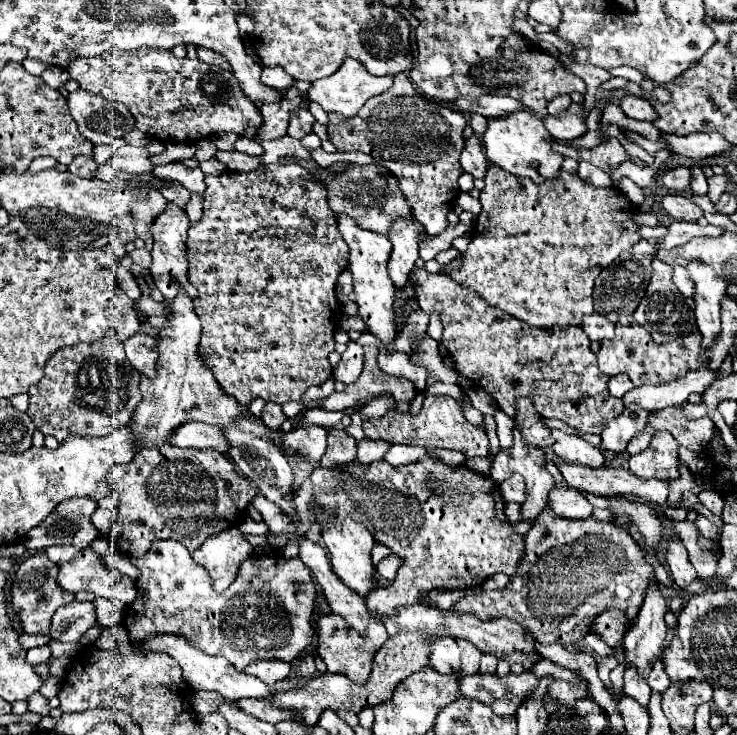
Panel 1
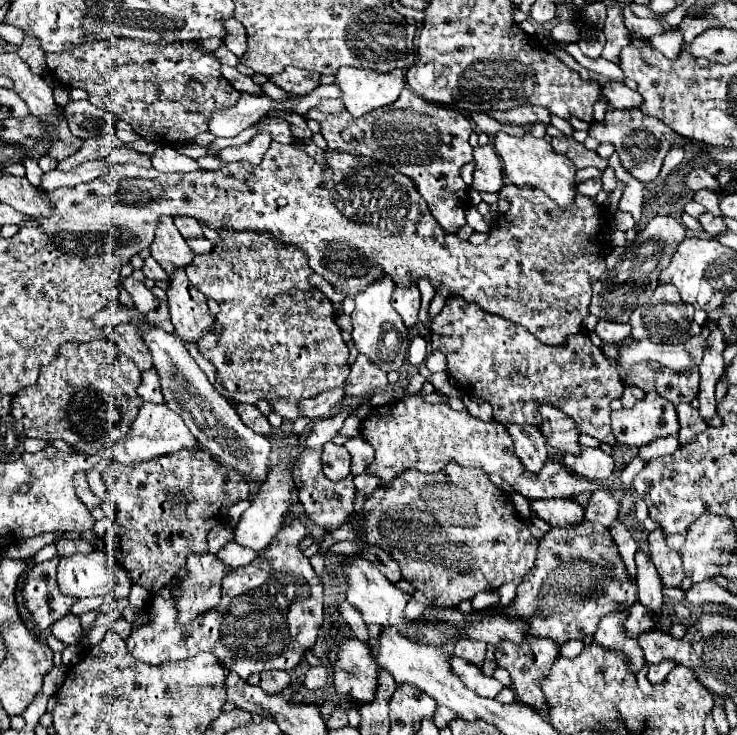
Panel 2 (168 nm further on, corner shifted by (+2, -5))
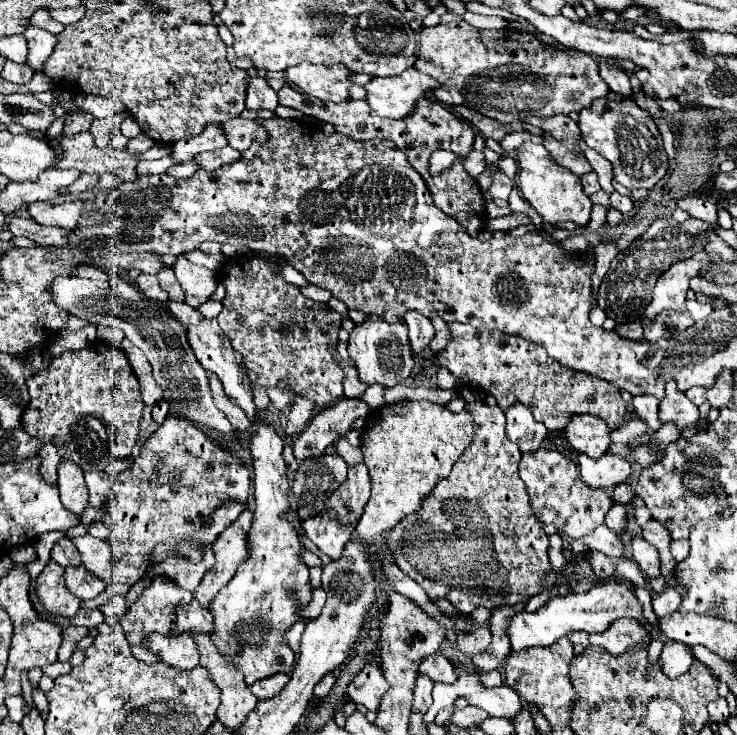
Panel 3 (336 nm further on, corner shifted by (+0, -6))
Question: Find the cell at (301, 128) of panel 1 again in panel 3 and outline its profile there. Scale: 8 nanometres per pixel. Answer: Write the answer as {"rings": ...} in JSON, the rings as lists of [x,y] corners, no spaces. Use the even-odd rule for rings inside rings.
{"rings":[[[232,118],[222,124],[222,130],[224,130],[224,136],[228,138],[228,146],[236,150],[246,150],[250,142],[264,142],[268,138],[264,128],[258,126],[254,120]]]}

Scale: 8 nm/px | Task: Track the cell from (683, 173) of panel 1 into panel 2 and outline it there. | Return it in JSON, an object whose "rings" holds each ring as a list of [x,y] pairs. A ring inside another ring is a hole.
{"rings":[[[694,169],[694,171],[690,171],[686,177],[684,177],[684,185],[690,189],[690,191],[698,191],[698,189],[714,189],[714,191],[718,191],[720,187],[718,187],[718,183],[716,183],[716,179],[714,179],[714,175],[710,175],[710,173],[706,173],[704,169]]]}

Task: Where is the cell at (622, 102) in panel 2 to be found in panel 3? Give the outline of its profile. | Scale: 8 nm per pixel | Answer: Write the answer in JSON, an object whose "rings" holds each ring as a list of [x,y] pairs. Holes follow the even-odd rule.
{"rings":[[[600,60],[600,62],[598,62],[598,72],[600,72],[600,76],[604,78],[604,82],[610,86],[612,92],[626,94],[626,96],[632,94],[628,74],[626,74],[618,64],[614,64],[612,60]]]}

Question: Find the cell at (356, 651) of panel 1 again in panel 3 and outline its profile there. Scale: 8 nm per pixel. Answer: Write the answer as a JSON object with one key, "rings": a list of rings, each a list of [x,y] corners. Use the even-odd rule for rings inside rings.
{"rings":[[[368,664],[348,686],[348,696],[354,704],[362,704],[366,710],[376,712],[386,690],[388,690],[388,682],[380,674],[378,664]]]}

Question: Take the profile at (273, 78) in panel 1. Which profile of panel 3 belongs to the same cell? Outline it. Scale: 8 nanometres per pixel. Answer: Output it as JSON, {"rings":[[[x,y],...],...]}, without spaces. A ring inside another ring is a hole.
{"rings":[[[298,64],[286,70],[286,80],[294,88],[304,94],[316,96],[320,100],[330,102],[346,102],[350,100],[348,88],[352,86],[350,80],[352,72],[344,70],[344,66],[314,66],[314,64]]]}

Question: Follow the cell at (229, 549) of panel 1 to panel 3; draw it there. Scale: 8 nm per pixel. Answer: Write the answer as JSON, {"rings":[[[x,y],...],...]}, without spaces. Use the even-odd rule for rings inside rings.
{"rings":[[[158,576],[158,578],[152,578],[150,586],[142,592],[142,596],[130,606],[130,610],[120,618],[120,624],[122,624],[122,630],[126,634],[126,640],[132,644],[132,646],[142,646],[144,640],[148,638],[148,634],[152,632],[158,632],[158,634],[168,634],[170,632],[170,626],[172,626],[172,620],[174,620],[174,612],[176,612],[176,606],[182,606],[182,604],[190,604],[190,594],[186,590],[182,590],[180,586],[176,586],[170,578],[166,576]]]}

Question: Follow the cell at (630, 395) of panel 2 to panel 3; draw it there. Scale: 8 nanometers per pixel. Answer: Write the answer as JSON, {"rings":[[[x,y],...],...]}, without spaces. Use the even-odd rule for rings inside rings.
{"rings":[[[636,396],[634,398],[636,416],[642,418],[652,432],[660,430],[660,426],[662,426],[662,422],[658,418],[658,404],[660,404],[660,400],[656,396]]]}

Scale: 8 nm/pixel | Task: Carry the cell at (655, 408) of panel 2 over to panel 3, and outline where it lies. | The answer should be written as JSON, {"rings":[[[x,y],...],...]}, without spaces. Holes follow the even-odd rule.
{"rings":[[[676,384],[666,386],[666,396],[660,402],[660,420],[666,422],[676,422],[680,428],[686,428],[690,424],[696,424],[700,420],[698,406],[688,400],[684,392],[676,388]]]}

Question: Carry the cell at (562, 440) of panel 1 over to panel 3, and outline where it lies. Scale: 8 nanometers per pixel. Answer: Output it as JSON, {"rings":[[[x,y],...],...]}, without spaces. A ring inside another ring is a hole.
{"rings":[[[610,452],[596,460],[586,454],[580,454],[578,464],[584,482],[592,488],[612,488],[626,482],[630,476],[630,462]]]}

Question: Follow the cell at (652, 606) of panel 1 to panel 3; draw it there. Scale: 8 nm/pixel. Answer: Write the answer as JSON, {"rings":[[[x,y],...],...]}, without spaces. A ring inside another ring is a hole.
{"rings":[[[642,536],[632,538],[632,560],[648,578],[660,576],[660,558],[656,554],[656,548],[648,544]]]}

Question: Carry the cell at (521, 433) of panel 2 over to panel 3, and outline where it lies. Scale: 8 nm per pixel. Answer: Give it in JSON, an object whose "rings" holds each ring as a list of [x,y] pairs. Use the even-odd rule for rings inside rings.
{"rings":[[[510,406],[506,414],[506,434],[508,438],[520,446],[522,452],[538,450],[542,440],[546,438],[546,426],[538,420],[534,420],[532,410],[528,406]]]}

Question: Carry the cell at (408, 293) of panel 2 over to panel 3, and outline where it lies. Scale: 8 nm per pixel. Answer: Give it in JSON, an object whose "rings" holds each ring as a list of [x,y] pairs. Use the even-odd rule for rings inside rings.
{"rings":[[[414,310],[406,314],[406,326],[408,326],[408,340],[412,346],[412,354],[420,356],[434,338],[434,326],[428,318],[424,318]]]}

